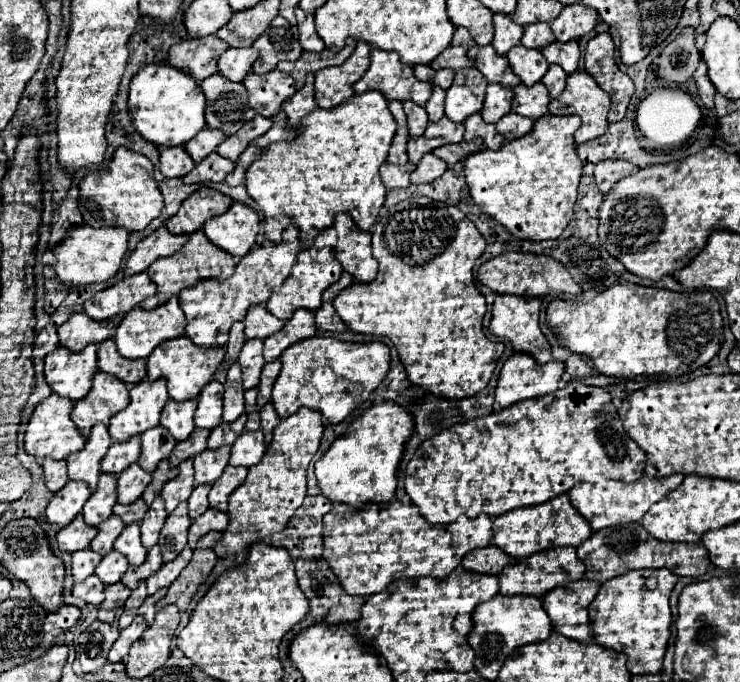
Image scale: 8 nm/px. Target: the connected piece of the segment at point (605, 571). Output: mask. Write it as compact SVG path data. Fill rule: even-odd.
M626 524L626 526L610 526L606 530L596 530L592 536L580 544L578 558L586 564L586 580L606 582L614 576L620 576L628 570L640 568L668 568L676 576L702 576L710 564L710 556L702 544L674 544L660 542L652 538L642 524Z

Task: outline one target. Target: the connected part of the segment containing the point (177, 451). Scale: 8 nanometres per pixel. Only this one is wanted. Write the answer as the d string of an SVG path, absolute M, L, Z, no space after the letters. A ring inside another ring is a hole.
M196 428L196 430L190 434L190 438L180 440L180 442L174 446L174 450L172 450L170 458L168 458L170 466L178 466L178 464L180 464L180 462L184 462L186 458L192 458L194 454L198 454L198 452L206 450L208 434L210 434L210 430Z

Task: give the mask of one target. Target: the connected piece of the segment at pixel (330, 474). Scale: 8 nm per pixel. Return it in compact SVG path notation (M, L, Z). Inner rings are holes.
M388 400L370 406L362 416L352 420L348 430L340 434L316 462L316 478L322 494L332 502L350 506L362 506L362 502L390 502L396 492L396 470L412 428L412 416L396 402Z

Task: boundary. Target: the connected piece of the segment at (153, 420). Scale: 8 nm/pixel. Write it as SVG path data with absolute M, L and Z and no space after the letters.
M158 378L158 380L142 380L138 384L134 384L130 388L130 404L114 414L108 422L108 430L110 430L110 436L114 442L126 442L130 436L136 436L136 434L142 434L144 430L148 428L154 428L158 426L158 420L160 420L160 412L164 408L164 404L168 402L168 392L166 392L166 382L164 378Z

